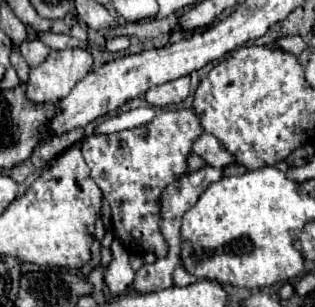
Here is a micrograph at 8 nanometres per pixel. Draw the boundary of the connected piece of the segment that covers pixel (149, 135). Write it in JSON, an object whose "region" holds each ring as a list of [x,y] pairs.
{"region":[[[182,108],[162,110],[144,126],[116,134],[94,134],[82,140],[82,156],[110,204],[114,234],[128,254],[154,252],[156,258],[168,254],[168,242],[160,232],[160,196],[168,184],[188,172],[186,160],[202,132],[198,116],[190,108]]]}

